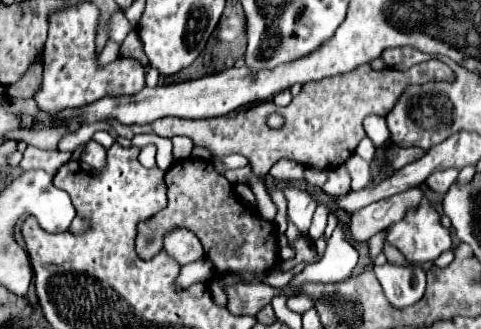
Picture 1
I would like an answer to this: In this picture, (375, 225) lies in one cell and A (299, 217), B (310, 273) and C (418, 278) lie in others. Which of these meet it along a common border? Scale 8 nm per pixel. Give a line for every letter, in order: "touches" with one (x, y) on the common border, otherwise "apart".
A: apart
B: touches (348, 233)
C: apart

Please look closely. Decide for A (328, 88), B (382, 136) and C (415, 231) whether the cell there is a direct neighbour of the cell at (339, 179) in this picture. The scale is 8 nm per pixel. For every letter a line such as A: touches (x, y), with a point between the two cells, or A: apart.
A: touches (335, 167)
B: apart
C: apart

